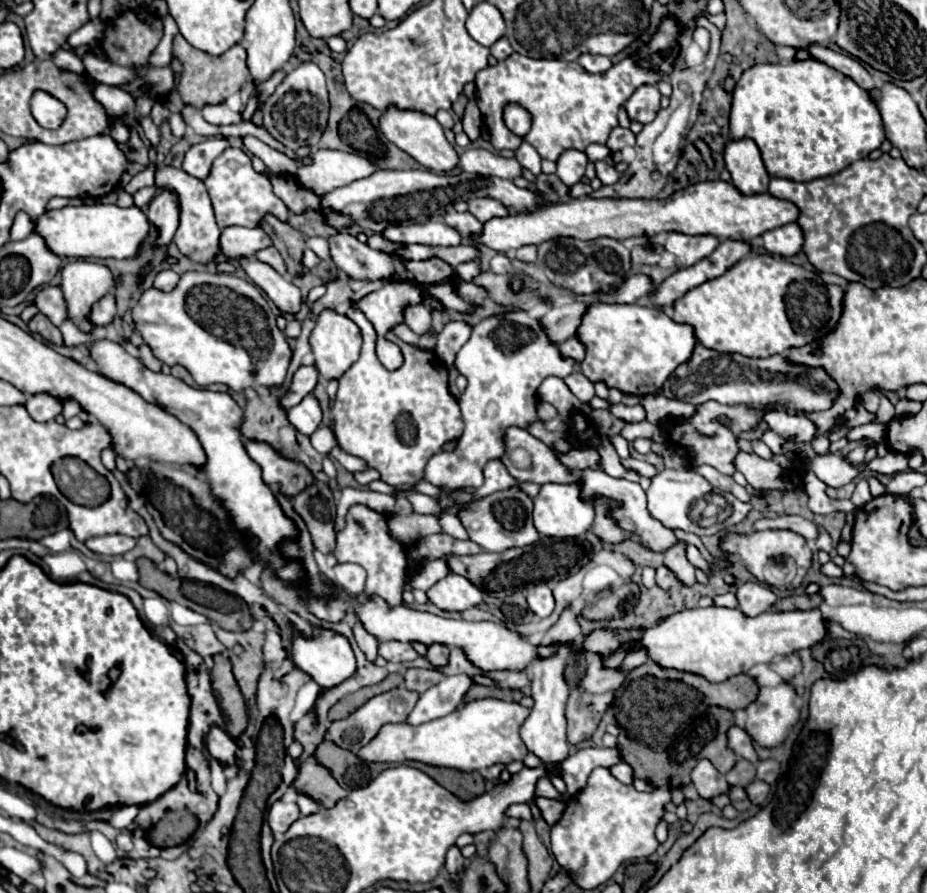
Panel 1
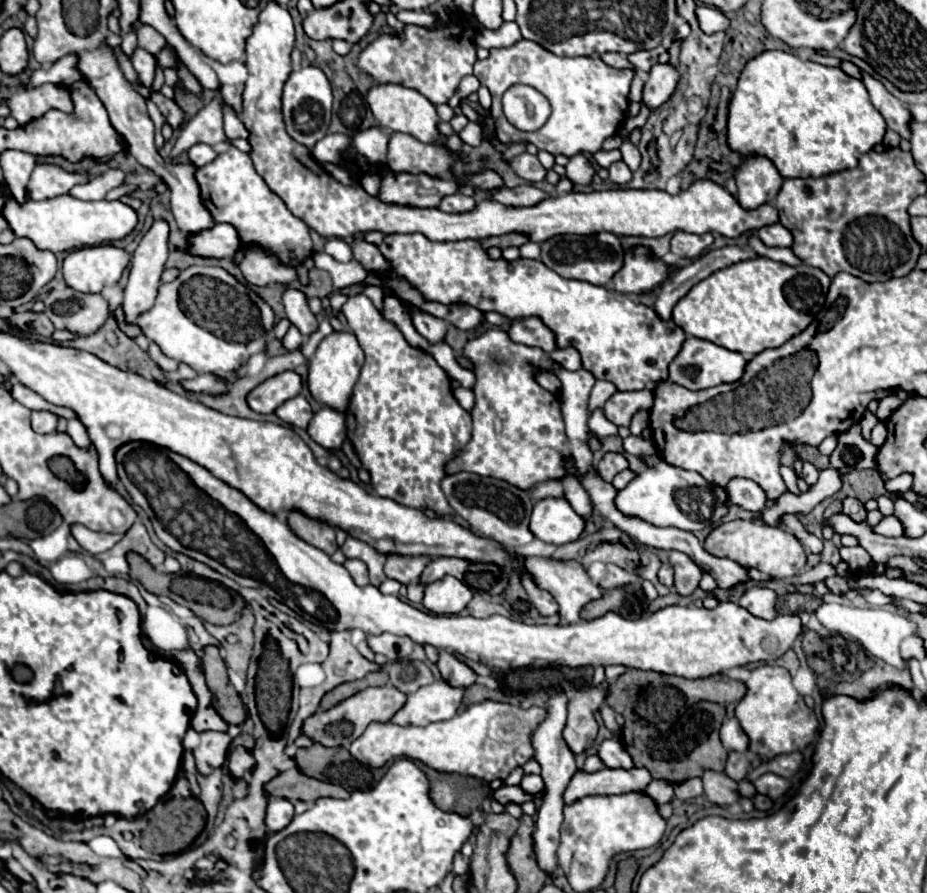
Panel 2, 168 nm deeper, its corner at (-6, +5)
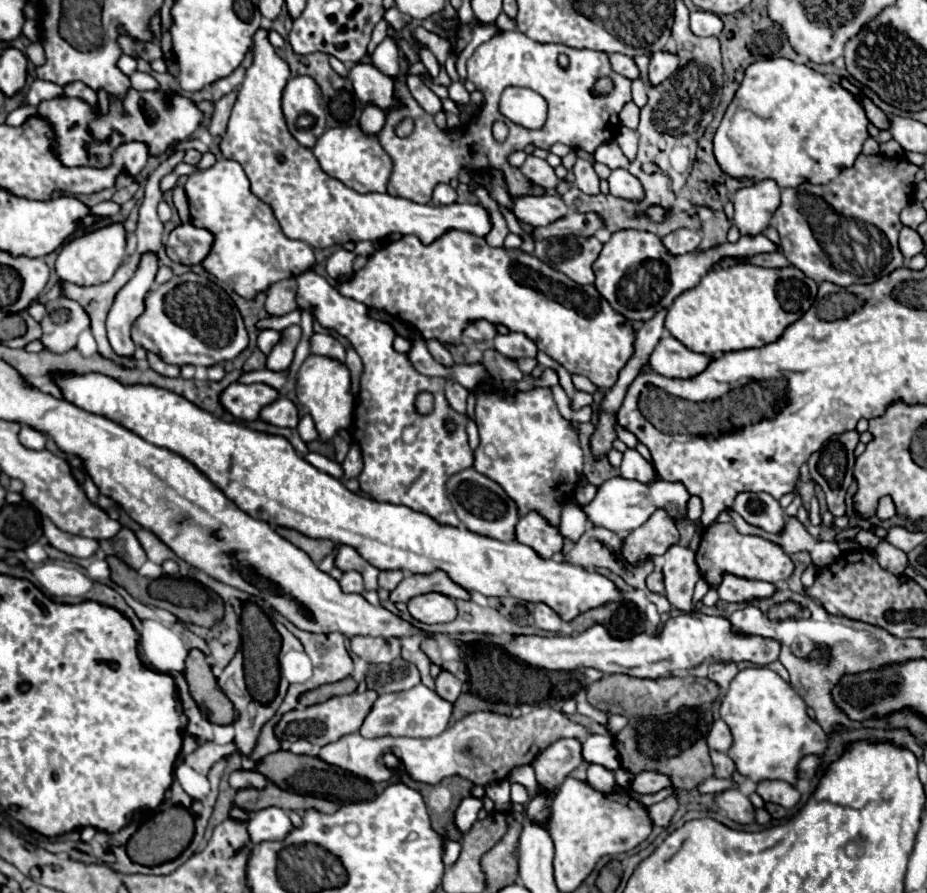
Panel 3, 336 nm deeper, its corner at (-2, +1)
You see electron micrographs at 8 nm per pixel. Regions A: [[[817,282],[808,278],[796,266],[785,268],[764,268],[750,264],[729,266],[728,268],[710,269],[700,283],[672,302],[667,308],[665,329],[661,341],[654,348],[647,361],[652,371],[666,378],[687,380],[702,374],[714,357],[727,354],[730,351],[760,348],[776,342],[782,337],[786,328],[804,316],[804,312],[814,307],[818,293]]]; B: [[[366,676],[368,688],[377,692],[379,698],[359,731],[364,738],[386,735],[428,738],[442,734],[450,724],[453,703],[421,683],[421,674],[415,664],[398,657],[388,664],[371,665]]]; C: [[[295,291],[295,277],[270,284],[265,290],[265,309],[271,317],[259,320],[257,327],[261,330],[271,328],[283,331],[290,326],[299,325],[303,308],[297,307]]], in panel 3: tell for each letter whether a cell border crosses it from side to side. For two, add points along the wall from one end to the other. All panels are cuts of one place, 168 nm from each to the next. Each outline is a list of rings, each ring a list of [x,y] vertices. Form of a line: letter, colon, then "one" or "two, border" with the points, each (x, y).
A: two, border (666, 331), (669, 331), (688, 348), (701, 353), (708, 353), (713, 357)
B: two, border (421, 683), (408, 689), (379, 695)
C: two, border (297, 307), (288, 313), (271, 316)

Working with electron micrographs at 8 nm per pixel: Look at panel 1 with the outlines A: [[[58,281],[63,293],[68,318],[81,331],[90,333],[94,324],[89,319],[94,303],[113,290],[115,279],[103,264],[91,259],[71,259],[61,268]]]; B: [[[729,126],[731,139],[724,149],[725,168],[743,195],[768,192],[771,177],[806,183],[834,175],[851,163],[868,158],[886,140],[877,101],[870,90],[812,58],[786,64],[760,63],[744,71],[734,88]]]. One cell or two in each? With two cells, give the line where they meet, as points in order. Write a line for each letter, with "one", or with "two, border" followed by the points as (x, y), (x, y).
A: one
B: two, border (731, 138), (746, 136), (751, 138), (759, 150), (765, 169), (771, 176)

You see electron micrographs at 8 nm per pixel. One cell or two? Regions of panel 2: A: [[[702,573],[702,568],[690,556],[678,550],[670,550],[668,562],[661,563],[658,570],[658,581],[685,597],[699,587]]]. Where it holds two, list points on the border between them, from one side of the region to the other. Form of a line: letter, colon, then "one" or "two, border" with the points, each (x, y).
A: two, border (668, 562), (673, 572), (672, 589)

